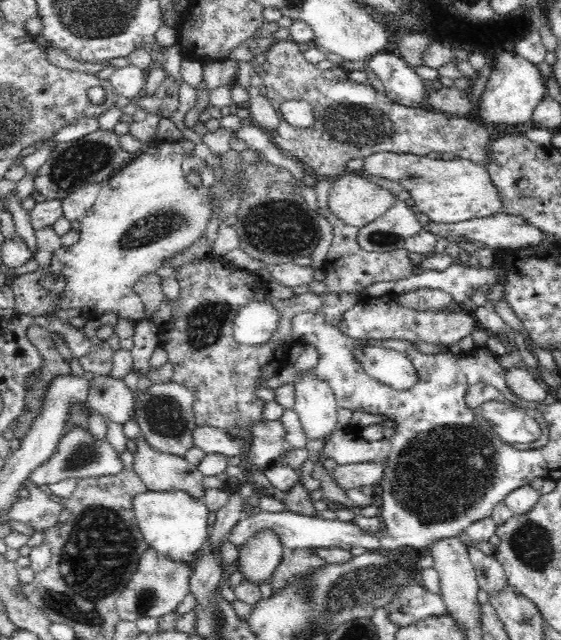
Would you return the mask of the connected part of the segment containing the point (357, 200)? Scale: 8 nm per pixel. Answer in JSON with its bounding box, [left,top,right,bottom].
[328,171,396,230]

